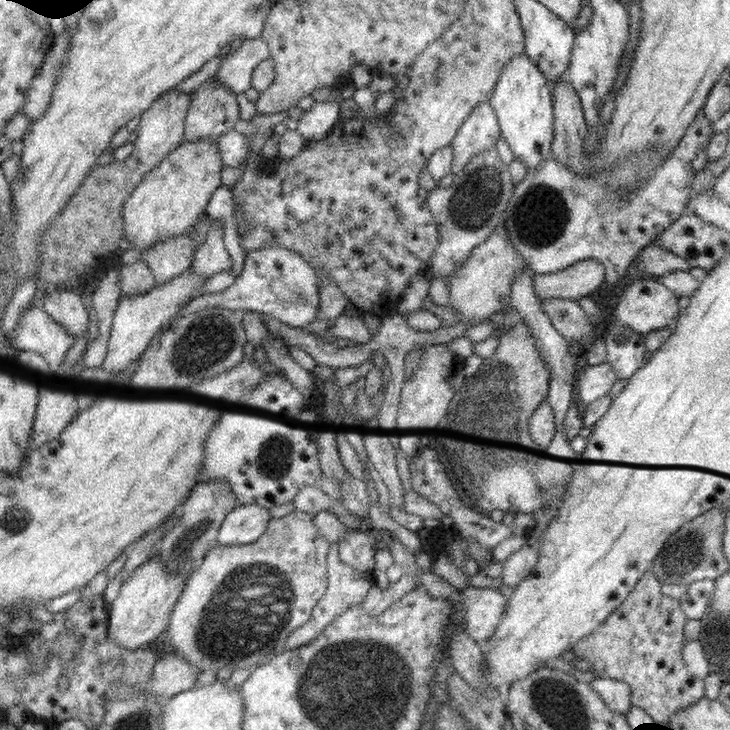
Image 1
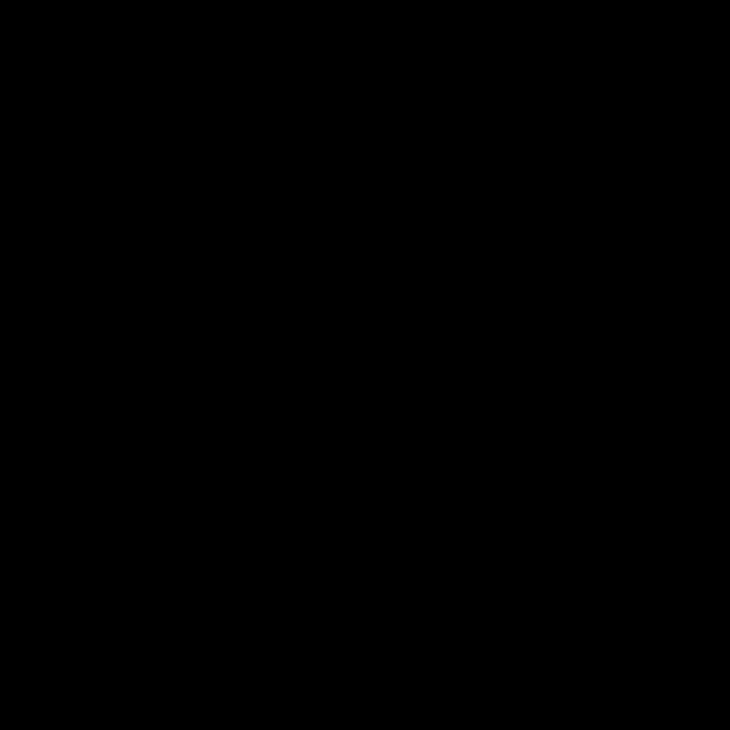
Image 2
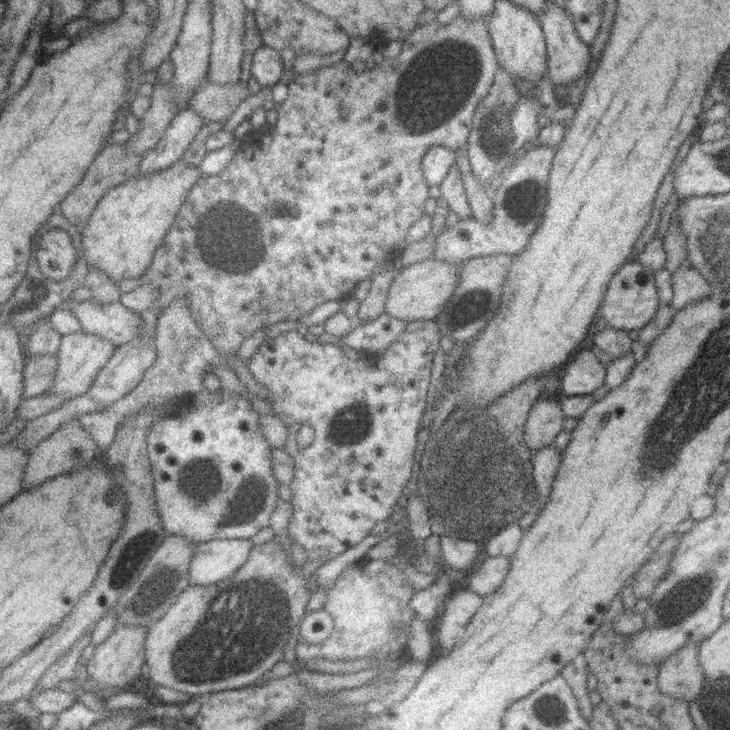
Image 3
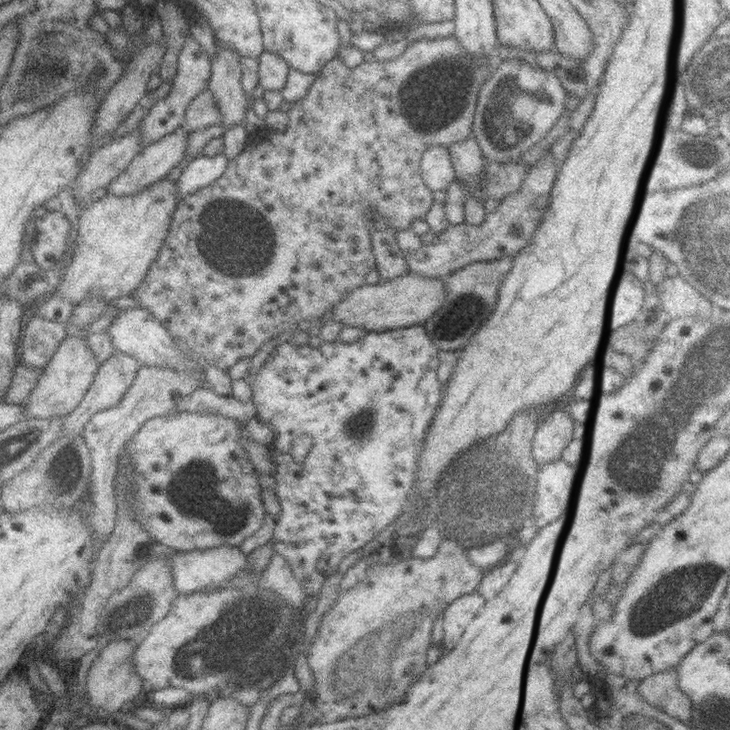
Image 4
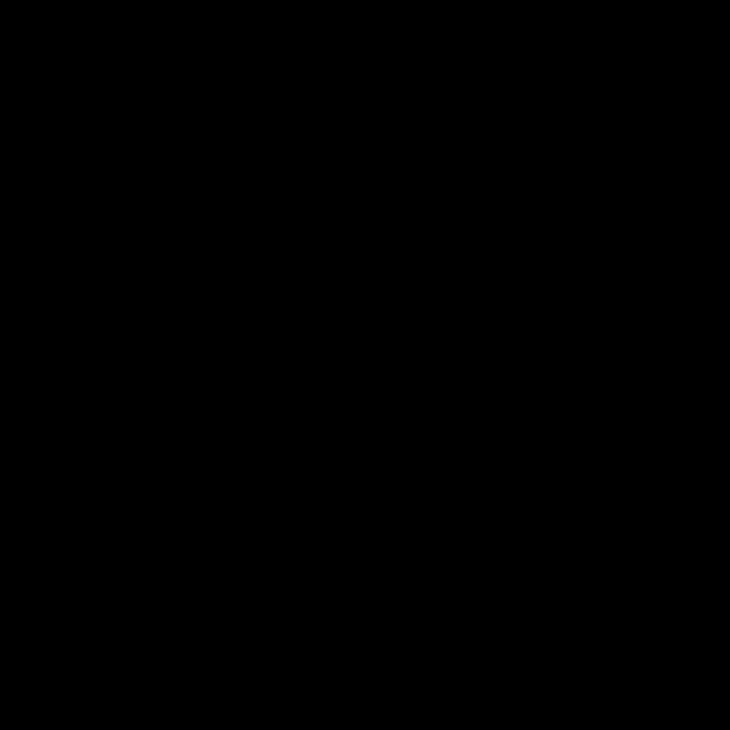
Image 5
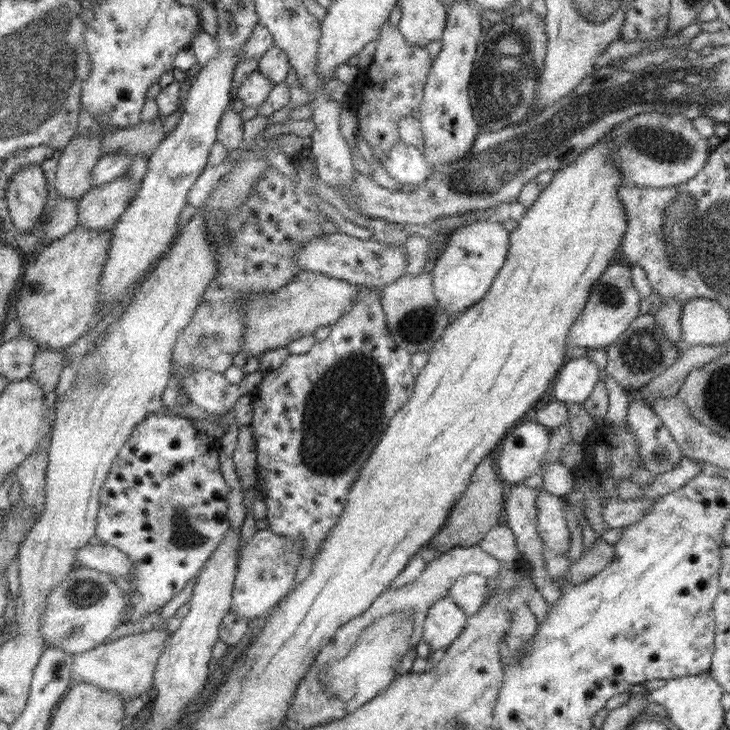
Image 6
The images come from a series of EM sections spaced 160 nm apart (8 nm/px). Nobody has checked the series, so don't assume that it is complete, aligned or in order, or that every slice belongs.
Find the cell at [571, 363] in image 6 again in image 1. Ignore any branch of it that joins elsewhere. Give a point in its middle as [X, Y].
[593, 384]

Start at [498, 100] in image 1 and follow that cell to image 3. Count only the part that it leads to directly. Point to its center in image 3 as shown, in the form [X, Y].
[518, 38]

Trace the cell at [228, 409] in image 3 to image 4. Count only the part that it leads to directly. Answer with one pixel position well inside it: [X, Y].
[194, 489]

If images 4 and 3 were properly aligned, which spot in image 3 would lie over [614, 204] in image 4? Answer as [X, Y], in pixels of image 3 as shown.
[599, 201]

